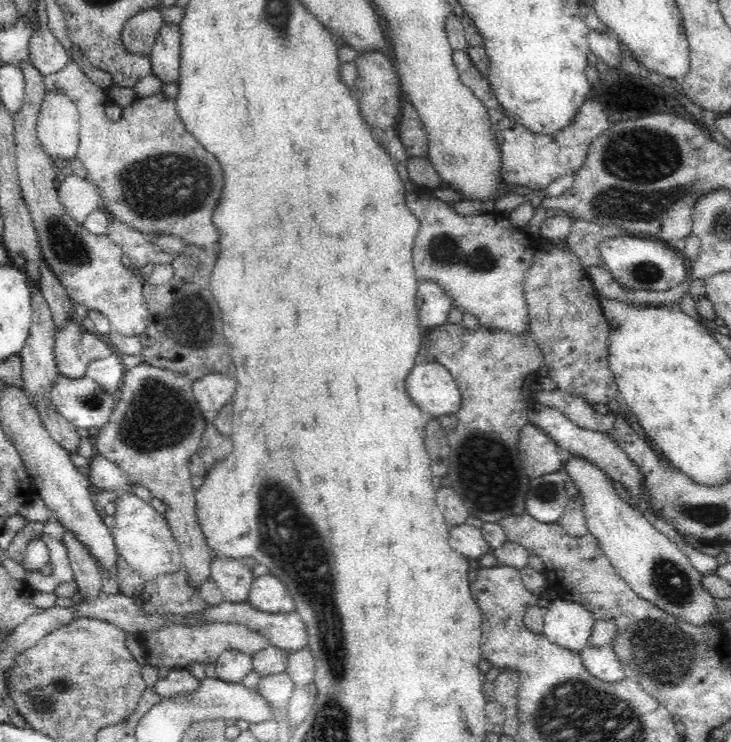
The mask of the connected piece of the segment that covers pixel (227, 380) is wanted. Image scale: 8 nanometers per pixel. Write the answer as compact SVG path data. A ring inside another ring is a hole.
M208 374L196 380L194 384L194 398L198 402L198 408L202 410L208 424L216 420L220 410L232 402L236 394L236 378L234 374Z

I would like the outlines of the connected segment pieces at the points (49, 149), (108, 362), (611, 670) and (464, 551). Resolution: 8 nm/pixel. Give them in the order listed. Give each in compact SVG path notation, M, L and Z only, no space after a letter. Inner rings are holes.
M62 94L44 96L36 130L48 156L74 160L80 150L80 128L80 110L72 100Z
M112 354L104 360L92 360L88 364L88 378L98 382L108 394L118 396L118 392L124 384L124 374L126 374L126 366L122 364L122 358L116 354Z
M612 644L604 646L604 648L586 648L580 652L580 660L582 660L582 666L586 668L586 672L602 684L614 686L614 684L628 680L624 666L618 662L618 658L614 654Z
M460 524L450 530L450 546L470 560L480 560L480 556L490 552L482 528L472 528L468 524Z

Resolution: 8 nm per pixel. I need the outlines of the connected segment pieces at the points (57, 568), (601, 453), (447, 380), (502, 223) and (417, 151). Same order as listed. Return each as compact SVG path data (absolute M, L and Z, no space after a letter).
M40 532L38 538L44 540L44 542L48 542L48 546L50 546L52 574L48 574L48 576L44 576L44 574L40 574L40 572L32 574L32 572L28 572L26 568L22 568L18 562L14 562L10 556L2 556L2 566L4 566L16 580L20 580L22 584L28 584L30 588L34 588L34 592L40 590L40 592L50 592L50 594L54 594L60 584L76 582L76 576L74 576L74 570L72 570L72 564L70 564L70 556L68 556L66 546L60 544L58 540L54 540L52 536L48 536L46 532Z
M534 404L532 410L530 410L530 424L534 424L536 428L540 428L544 434L548 434L554 444L560 448L560 452L564 456L574 456L574 458L580 458L580 460L588 460L590 464L598 466L600 470L604 470L606 474L610 474L612 480L618 480L628 492L632 492L634 498L638 500L644 500L644 490L642 490L642 476L640 476L640 470L630 462L628 454L624 454L618 446L612 444L610 436L604 434L604 432L594 432L594 430L586 430L586 428L580 428L576 426L572 420L568 420L562 412L554 410L554 408L546 408L542 404Z
M416 364L406 380L408 394L428 418L452 416L462 408L462 392L452 374L436 364Z
M414 190L406 196L410 212L420 220L420 234L416 236L416 246L412 250L414 268L418 280L432 280L440 284L454 302L454 308L464 316L474 316L480 320L480 328L502 330L514 336L530 332L530 308L524 298L524 280L528 268L536 262L536 252L540 244L534 236L524 232L524 228L514 228L506 218L494 218L492 214L462 216L452 204L436 200L428 190Z
M406 98L402 104L402 116L400 116L400 124L398 124L396 132L398 132L398 138L404 142L404 148L410 158L428 160L428 152L430 152L428 134L424 130L422 118L418 116L416 108L410 102L406 102Z

